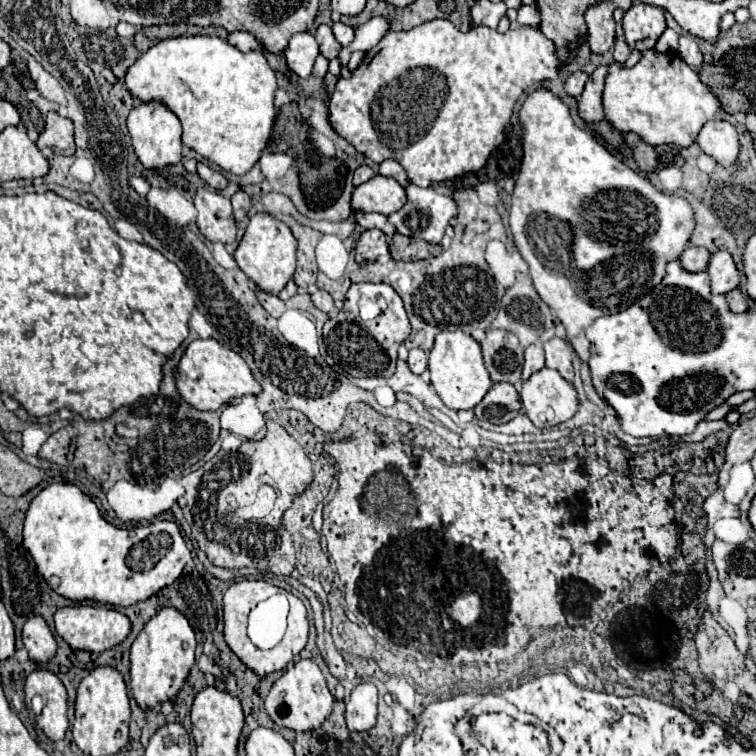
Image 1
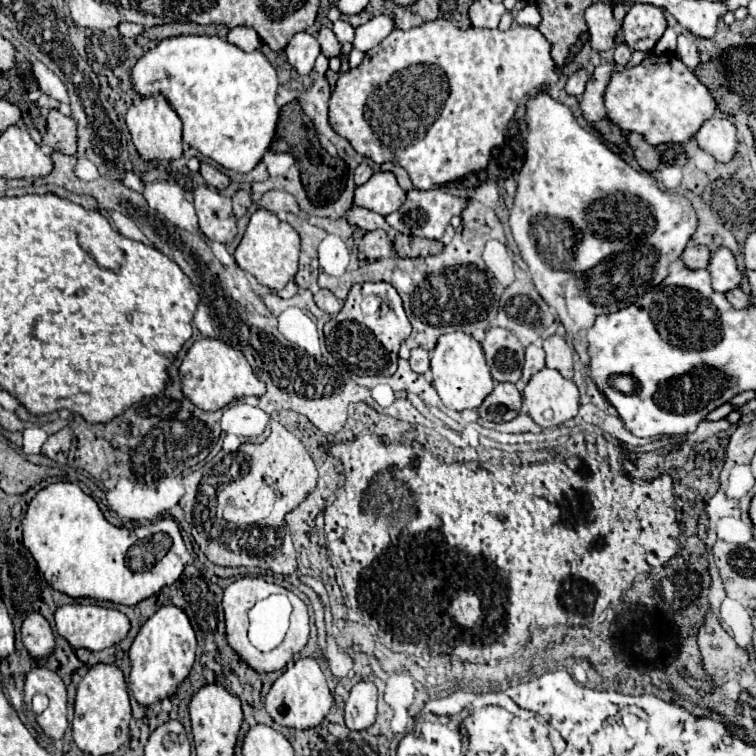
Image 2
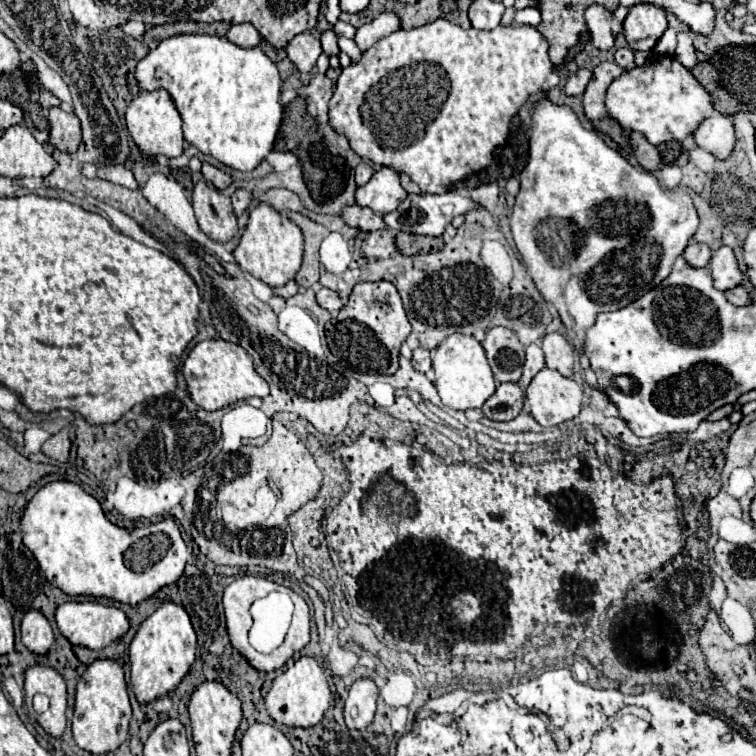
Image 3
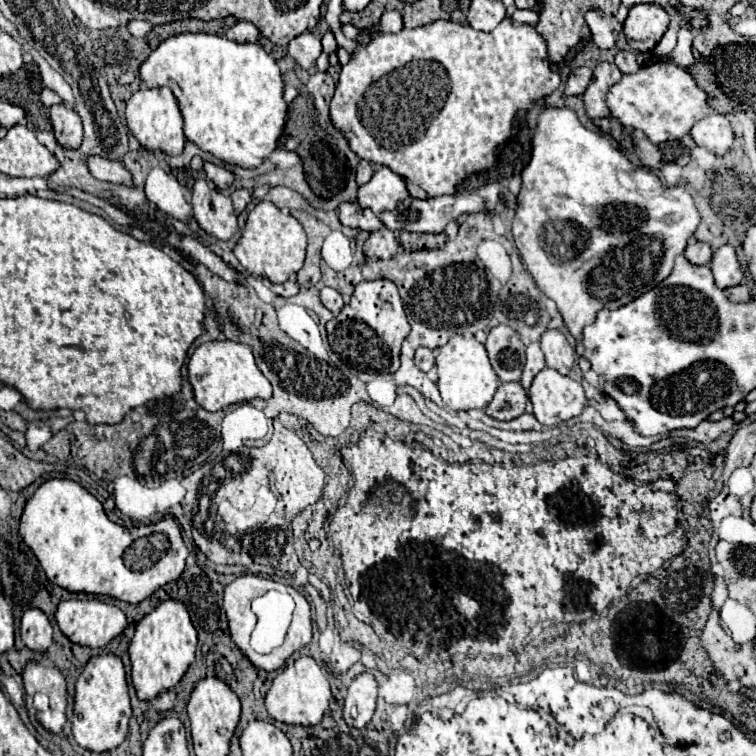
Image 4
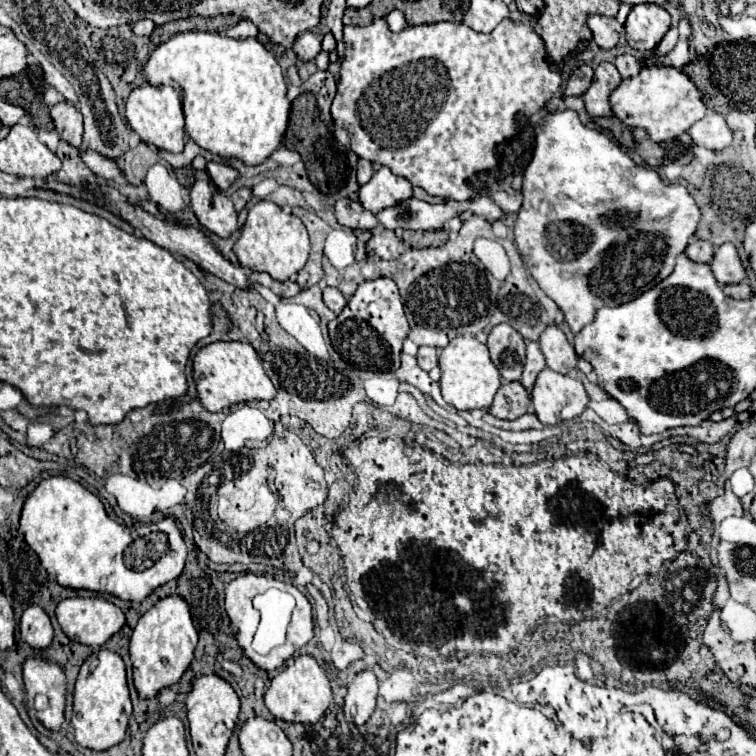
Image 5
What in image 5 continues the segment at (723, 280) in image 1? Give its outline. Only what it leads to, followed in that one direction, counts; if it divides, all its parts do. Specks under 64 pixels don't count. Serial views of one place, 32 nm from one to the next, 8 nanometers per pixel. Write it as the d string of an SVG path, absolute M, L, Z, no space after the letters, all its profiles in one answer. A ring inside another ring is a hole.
M722 244L714 250L714 260L712 260L712 272L714 278L720 286L724 284L740 284L746 278L746 272L740 264L738 252L734 244Z

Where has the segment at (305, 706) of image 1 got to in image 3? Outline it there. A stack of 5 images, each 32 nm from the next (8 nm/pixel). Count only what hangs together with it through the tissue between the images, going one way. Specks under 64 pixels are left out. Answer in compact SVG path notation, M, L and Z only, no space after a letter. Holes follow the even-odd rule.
M300 656L296 662L288 664L286 670L274 680L270 692L264 698L268 714L284 726L298 726L298 728L310 728L320 724L326 710L330 708L334 696L328 688L326 676L320 668L320 664L314 658Z

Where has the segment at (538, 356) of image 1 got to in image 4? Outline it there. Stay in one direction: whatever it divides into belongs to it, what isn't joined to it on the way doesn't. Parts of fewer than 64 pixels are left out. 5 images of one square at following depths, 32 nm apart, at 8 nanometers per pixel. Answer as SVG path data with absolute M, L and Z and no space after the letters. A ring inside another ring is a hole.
M532 342L528 348L526 348L526 364L524 364L524 374L522 374L522 380L520 384L528 390L534 376L544 368L544 354L540 350L540 344L538 342Z

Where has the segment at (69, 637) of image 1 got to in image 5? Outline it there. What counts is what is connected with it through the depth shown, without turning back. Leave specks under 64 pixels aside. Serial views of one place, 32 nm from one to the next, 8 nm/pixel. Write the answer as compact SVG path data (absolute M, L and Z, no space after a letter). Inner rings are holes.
M94 596L94 598L68 598L68 600L62 600L58 604L58 608L56 608L56 620L58 620L62 632L70 640L86 644L86 646L94 646L94 648L104 646L126 624L124 612L118 606L114 606L112 602L108 602L104 598L98 598L98 596Z

